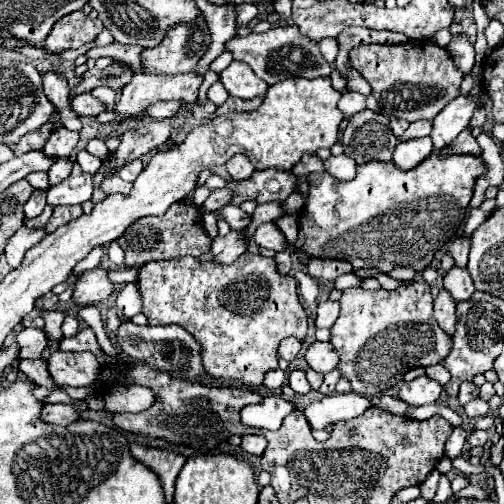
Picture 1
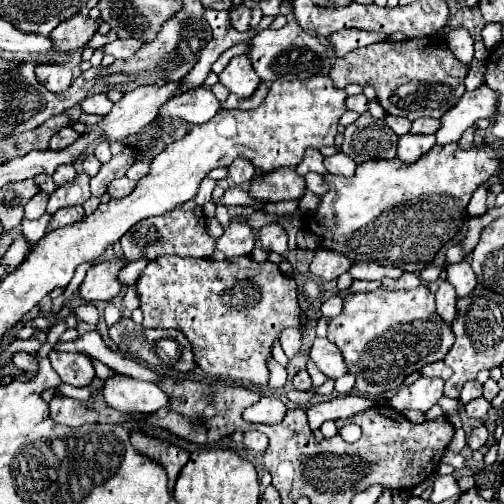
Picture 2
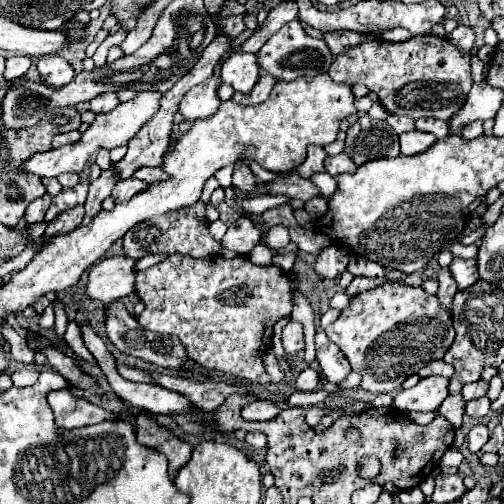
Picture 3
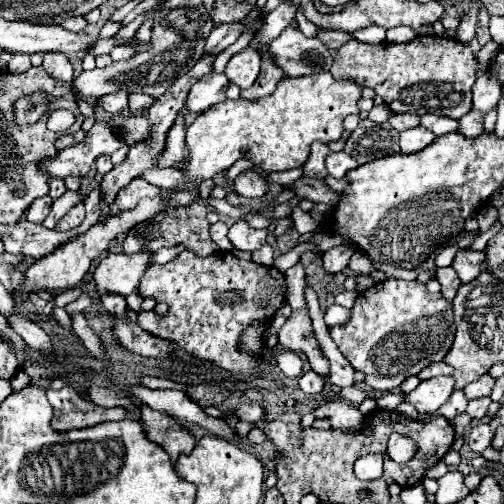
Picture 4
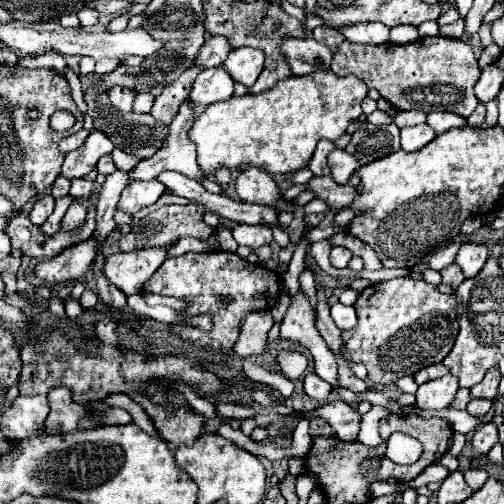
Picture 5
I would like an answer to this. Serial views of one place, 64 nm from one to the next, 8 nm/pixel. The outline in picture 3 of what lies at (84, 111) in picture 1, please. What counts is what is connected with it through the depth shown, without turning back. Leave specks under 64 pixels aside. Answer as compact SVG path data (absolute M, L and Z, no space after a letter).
M104 94L104 96L96 96L96 100L90 102L90 110L100 114L100 112L110 112L120 104L116 94Z

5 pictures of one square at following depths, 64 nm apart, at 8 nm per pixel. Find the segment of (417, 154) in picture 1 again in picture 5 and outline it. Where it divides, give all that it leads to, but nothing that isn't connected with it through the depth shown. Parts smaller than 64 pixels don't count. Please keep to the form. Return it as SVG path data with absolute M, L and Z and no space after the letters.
M418 124L418 126L402 128L400 136L402 136L402 150L416 152L416 150L424 148L428 142L432 142L436 132L428 124Z

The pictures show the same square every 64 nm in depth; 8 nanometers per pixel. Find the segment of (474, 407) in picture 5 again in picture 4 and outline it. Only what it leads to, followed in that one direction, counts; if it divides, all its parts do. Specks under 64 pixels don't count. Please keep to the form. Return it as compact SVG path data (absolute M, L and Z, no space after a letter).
M476 398L476 400L470 400L468 402L468 414L474 418L474 420L482 420L486 416L486 410L490 406L490 398Z

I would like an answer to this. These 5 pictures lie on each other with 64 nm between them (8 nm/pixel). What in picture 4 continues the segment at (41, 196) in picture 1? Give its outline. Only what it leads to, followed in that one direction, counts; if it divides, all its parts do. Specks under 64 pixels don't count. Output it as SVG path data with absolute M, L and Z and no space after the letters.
M42 196L38 200L32 202L32 206L28 208L26 212L26 220L28 222L34 222L34 224L42 224L42 220L48 216L50 212L50 206L52 206L52 198L50 196Z

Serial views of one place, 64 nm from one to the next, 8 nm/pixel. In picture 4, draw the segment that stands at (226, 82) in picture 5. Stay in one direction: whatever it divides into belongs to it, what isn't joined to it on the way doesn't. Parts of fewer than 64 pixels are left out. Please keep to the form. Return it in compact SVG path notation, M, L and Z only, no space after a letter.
M210 72L206 76L202 76L190 90L188 94L188 102L186 108L190 112L206 112L208 108L212 108L214 104L222 102L226 98L226 88L230 86L230 80L224 74L216 74Z

